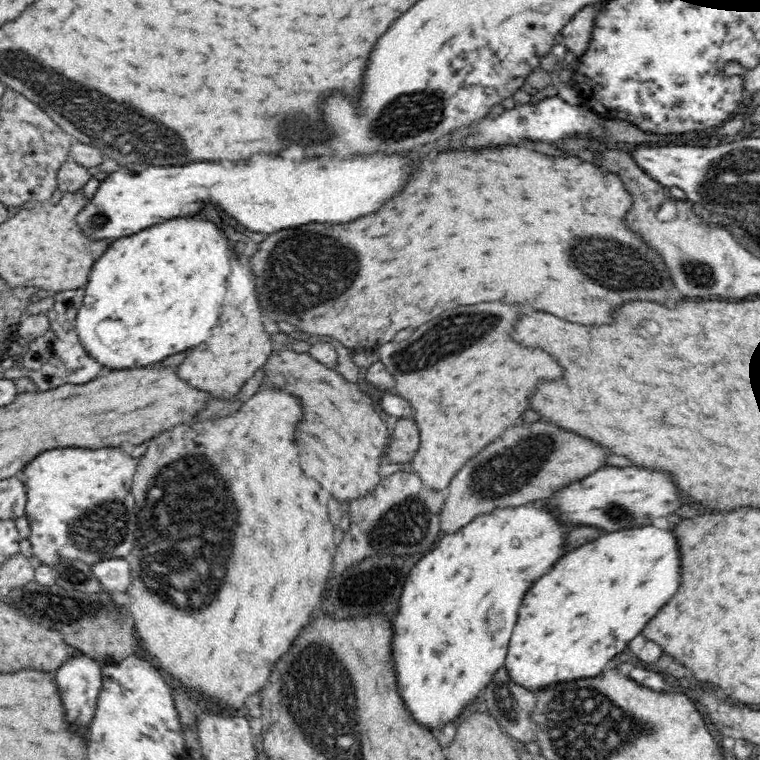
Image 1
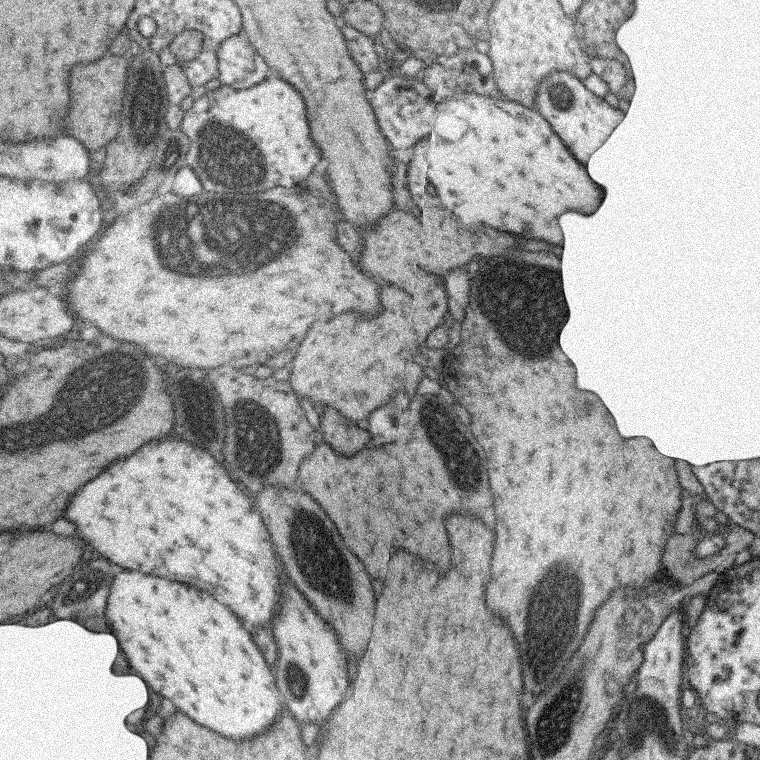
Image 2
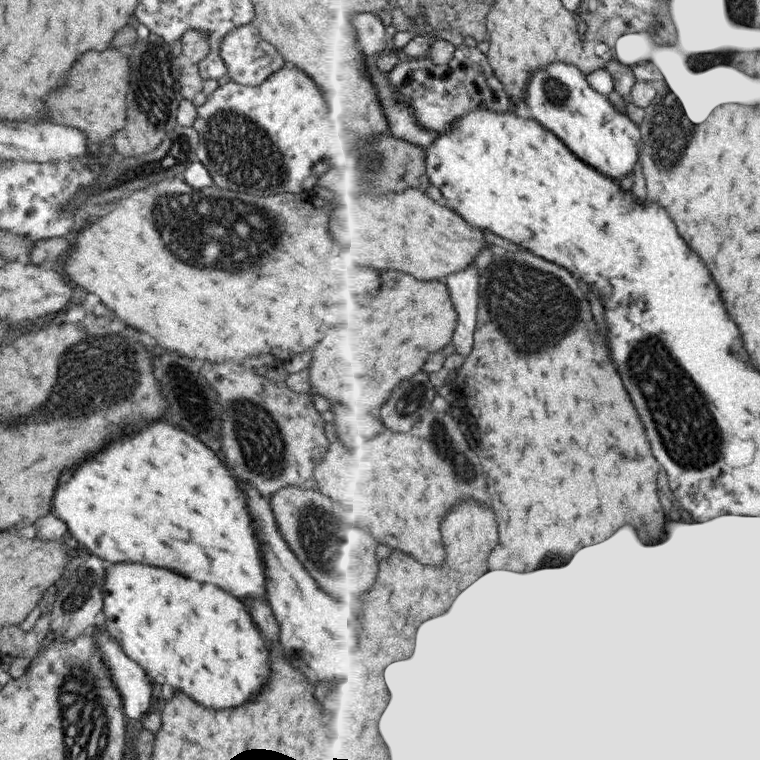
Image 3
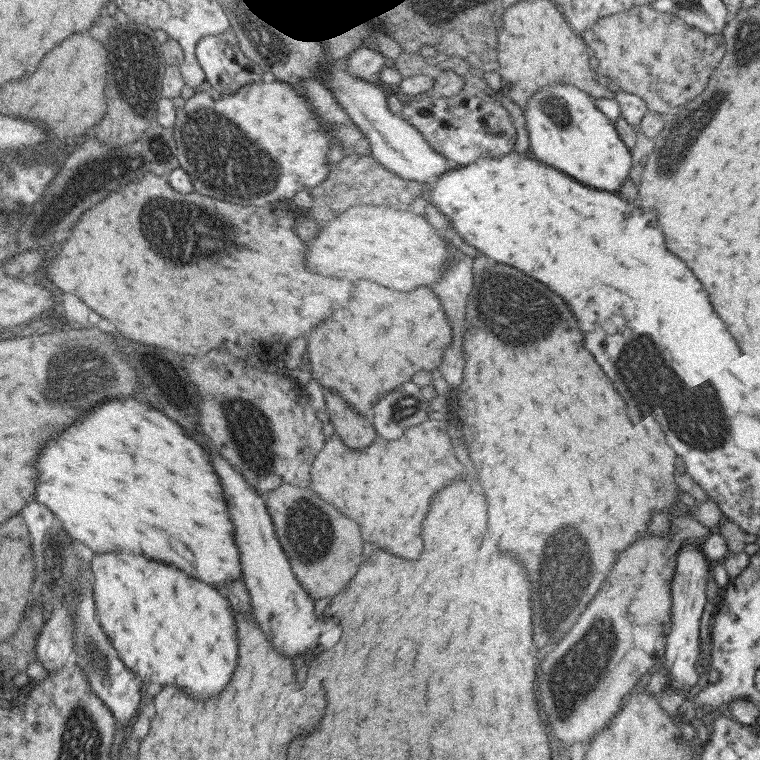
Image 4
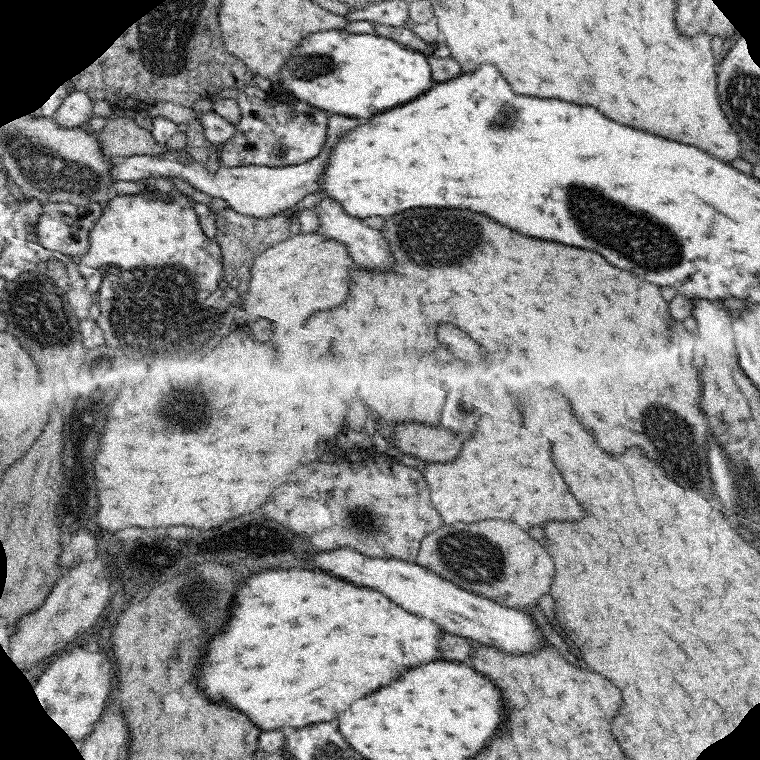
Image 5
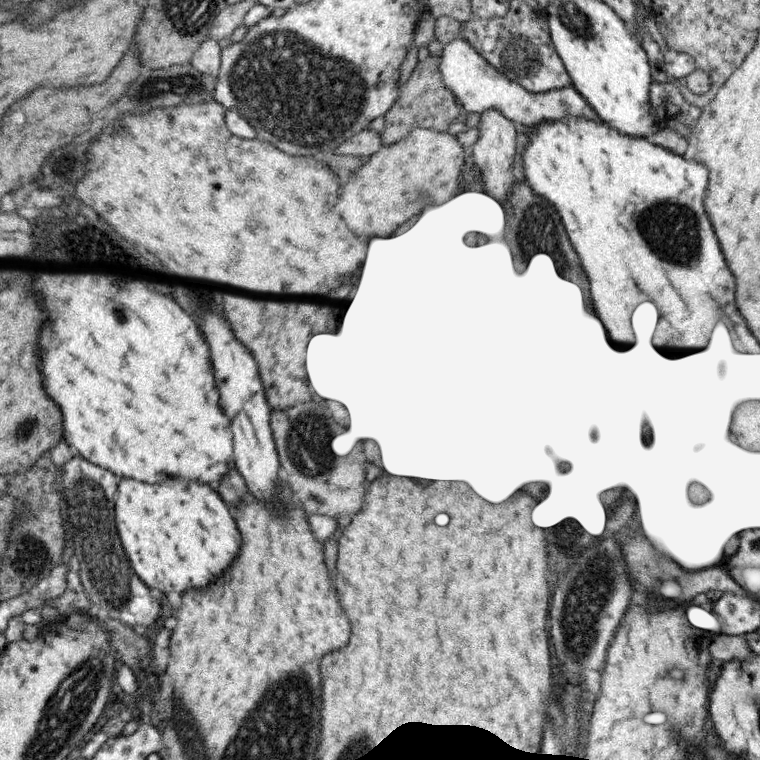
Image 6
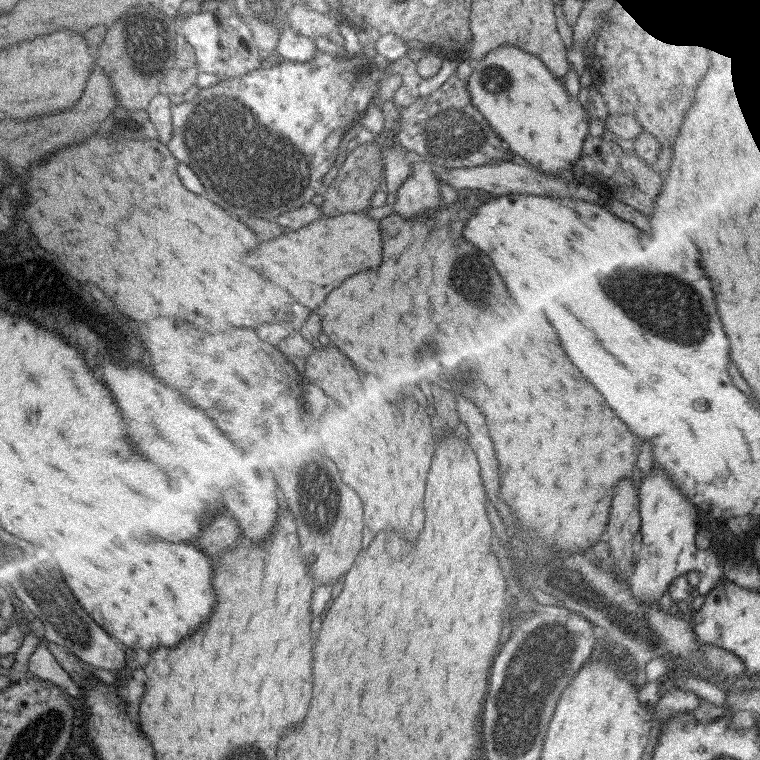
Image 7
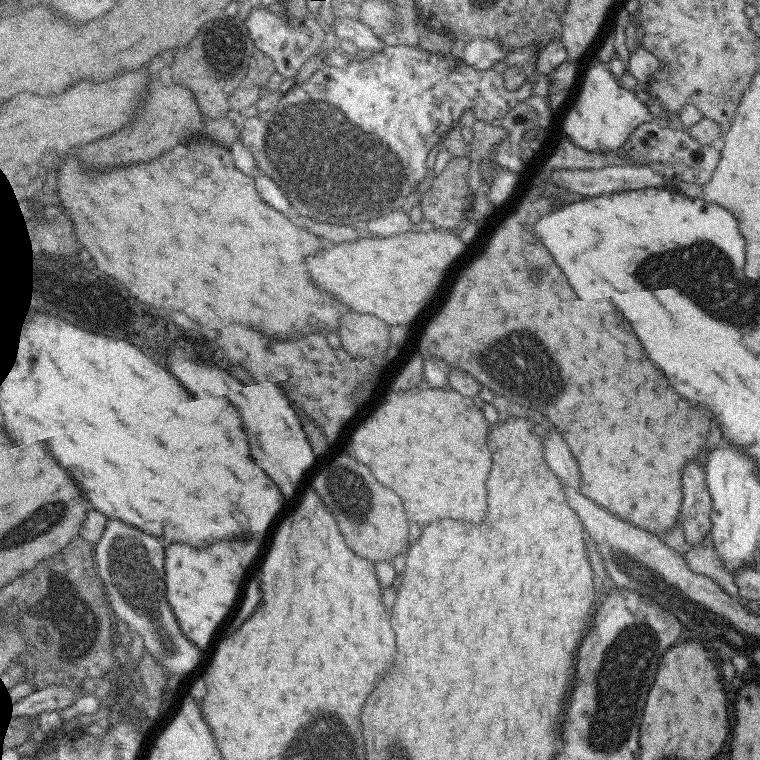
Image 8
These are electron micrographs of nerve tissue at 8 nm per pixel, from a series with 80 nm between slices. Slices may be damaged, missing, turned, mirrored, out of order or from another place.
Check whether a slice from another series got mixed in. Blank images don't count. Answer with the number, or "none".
none

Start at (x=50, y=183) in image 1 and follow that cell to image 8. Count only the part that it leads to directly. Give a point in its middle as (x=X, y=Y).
(x=695, y=24)

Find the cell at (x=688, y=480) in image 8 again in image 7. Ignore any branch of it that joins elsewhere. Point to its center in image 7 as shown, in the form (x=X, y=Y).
(x=624, y=522)

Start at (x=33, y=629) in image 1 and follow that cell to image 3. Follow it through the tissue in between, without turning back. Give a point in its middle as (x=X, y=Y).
(x=102, y=79)

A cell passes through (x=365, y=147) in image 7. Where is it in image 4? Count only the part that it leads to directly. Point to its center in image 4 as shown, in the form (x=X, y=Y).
(x=356, y=181)

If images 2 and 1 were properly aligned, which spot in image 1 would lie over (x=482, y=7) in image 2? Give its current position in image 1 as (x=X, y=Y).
(x=0, y=291)

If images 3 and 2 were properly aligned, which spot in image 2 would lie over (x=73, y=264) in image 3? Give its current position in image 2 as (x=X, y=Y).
(x=62, y=291)

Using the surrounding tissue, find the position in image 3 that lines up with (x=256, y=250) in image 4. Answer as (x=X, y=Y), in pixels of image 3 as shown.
(x=276, y=248)

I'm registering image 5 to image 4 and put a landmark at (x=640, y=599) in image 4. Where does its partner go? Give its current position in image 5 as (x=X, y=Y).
(x=748, y=421)

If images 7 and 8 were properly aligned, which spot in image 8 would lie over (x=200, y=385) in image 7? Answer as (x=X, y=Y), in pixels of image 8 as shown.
(x=301, y=398)

